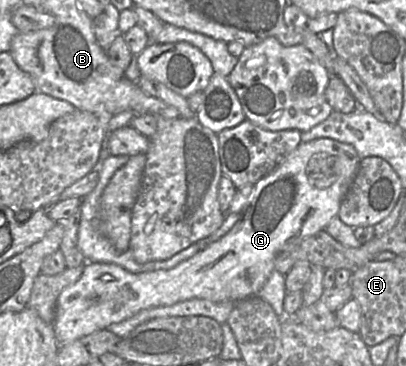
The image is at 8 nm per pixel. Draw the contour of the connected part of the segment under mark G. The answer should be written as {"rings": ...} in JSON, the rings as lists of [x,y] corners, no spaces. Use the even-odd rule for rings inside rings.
{"rings":[[[331,138],[301,142],[274,171],[254,185],[245,210],[227,234],[174,268],[131,273],[116,264],[85,260],[80,278],[63,289],[57,299],[53,325],[59,345],[107,329],[111,324],[129,319],[149,308],[171,306],[193,298],[212,302],[239,302],[255,296],[275,270],[274,261],[280,252],[326,229],[329,222],[338,215],[340,204],[354,180],[360,161],[356,149],[347,143]]]}

